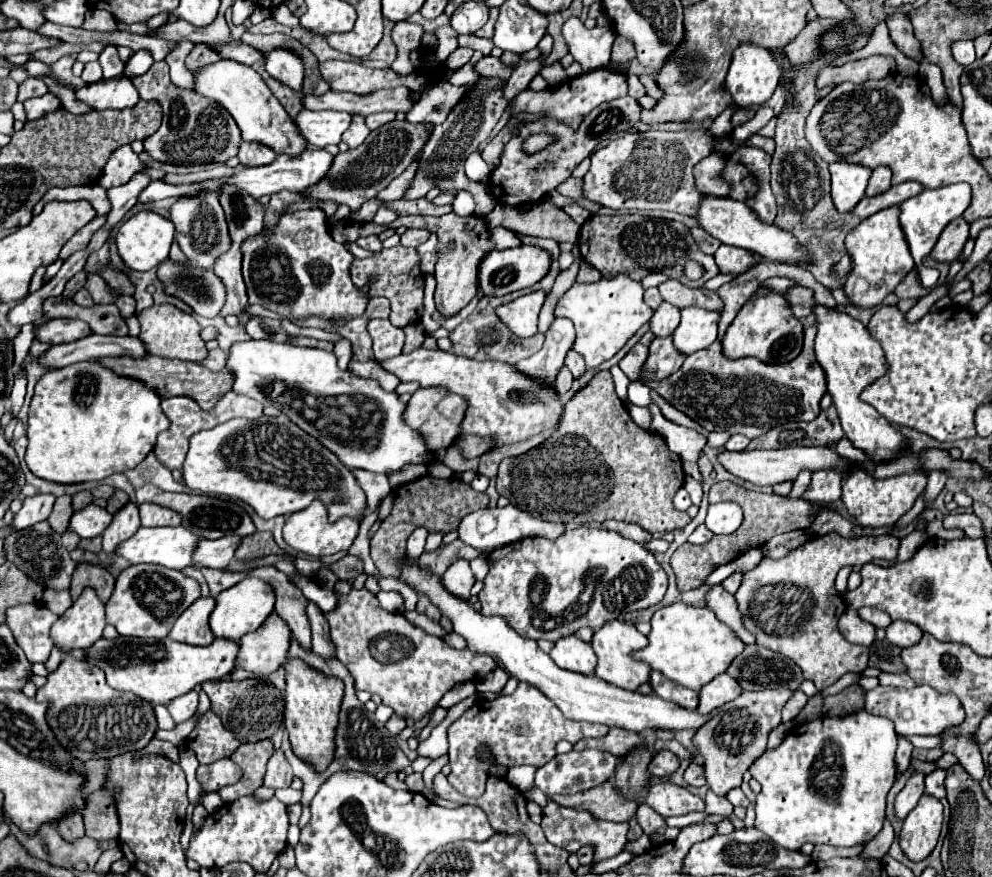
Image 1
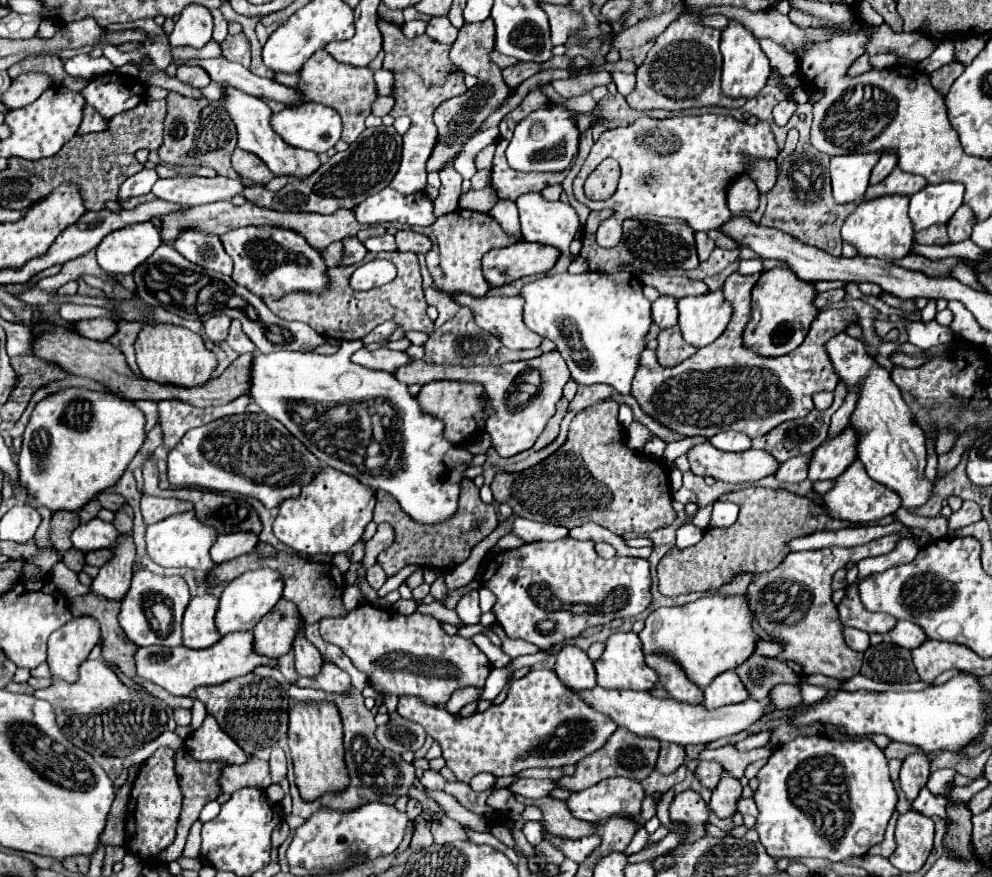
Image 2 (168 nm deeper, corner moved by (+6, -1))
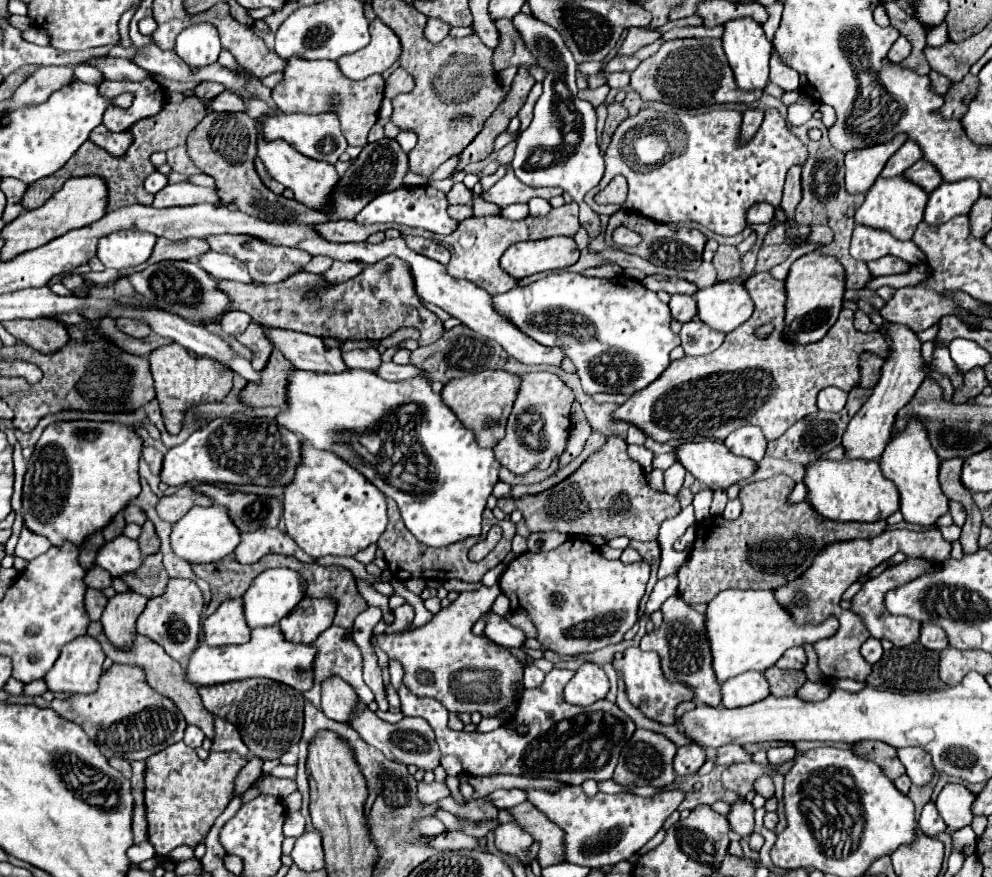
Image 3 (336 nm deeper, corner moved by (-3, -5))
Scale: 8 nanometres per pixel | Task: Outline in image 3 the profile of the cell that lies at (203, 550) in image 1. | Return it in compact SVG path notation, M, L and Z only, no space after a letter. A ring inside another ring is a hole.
M258 528L256 532L244 532L242 542L234 550L234 556L240 564L252 564L272 552L288 554L302 562L312 562L312 556L300 550L294 544L294 540L286 532L280 532L278 528Z

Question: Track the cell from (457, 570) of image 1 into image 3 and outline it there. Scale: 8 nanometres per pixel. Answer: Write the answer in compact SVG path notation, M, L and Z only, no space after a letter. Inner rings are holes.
M486 612L482 614L482 618L486 620L484 634L496 644L508 648L520 648L524 644L524 634L518 628L510 626L502 616L496 616L494 612Z

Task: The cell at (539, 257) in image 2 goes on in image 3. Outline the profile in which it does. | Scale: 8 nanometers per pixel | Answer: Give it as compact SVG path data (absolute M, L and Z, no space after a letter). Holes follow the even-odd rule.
M556 236L536 242L518 242L510 246L500 258L500 268L512 278L520 280L538 272L568 268L576 264L578 256L580 252L574 238Z

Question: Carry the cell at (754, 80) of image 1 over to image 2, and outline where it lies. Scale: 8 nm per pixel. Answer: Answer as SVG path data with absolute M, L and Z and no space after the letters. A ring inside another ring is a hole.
M729 20L727 28L721 32L721 54L723 54L723 76L721 76L721 88L731 98L751 98L755 96L769 80L771 66L767 56L763 54L757 36L745 28L743 24L737 24L737 20Z

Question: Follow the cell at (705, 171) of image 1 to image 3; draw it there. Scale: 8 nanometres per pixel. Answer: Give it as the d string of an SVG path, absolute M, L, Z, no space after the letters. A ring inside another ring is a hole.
M756 202L746 212L748 224L766 224L772 218L774 218L774 206L768 202Z

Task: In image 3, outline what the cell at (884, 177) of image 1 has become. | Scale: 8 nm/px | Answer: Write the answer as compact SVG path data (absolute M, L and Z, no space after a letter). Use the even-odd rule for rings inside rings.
M906 140L902 144L902 148L888 160L888 164L884 166L882 174L884 178L894 178L894 176L900 176L904 170L908 170L914 162L918 162L922 158L922 152L916 144L912 144L910 140Z

